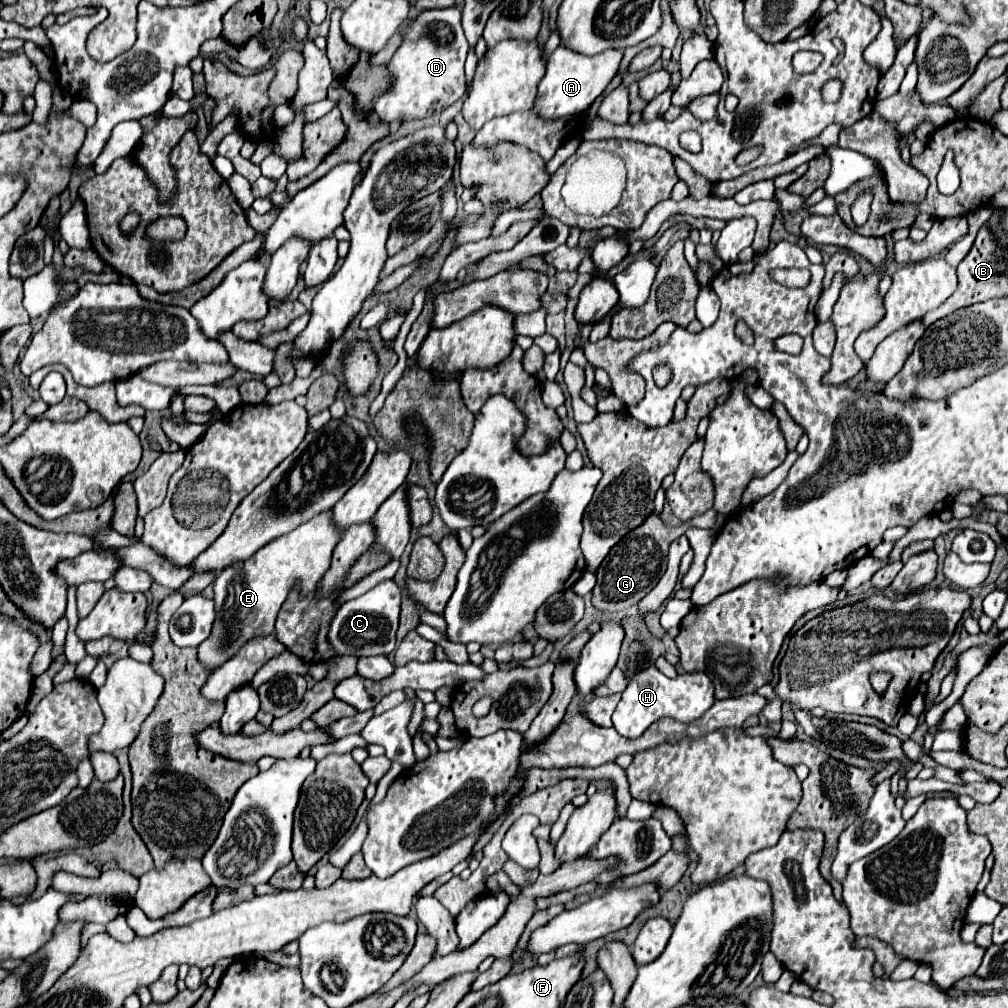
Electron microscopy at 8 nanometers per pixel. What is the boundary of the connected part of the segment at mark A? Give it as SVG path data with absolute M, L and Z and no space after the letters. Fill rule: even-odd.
M559 45L549 55L547 73L539 85L535 109L545 119L559 119L559 117L587 111L589 105L605 91L605 87L617 75L621 59L623 59L623 49L607 49L599 55L589 57L589 55L581 55L573 49L565 49L565 45Z

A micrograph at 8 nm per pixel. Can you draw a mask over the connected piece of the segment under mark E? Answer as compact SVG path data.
M329 509L311 517L305 525L293 529L293 533L277 537L277 541L265 545L265 549L259 549L247 561L223 569L213 583L217 619L209 639L199 645L199 661L209 669L215 669L231 659L251 637L273 633L277 613L295 581L299 581L305 591L313 591L329 569L331 555L339 539L341 527L333 521L333 511Z

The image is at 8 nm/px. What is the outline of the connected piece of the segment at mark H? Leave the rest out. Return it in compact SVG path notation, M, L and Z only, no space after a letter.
M647 667L645 671L637 673L633 681L623 691L623 697L613 713L613 727L623 737L635 739L639 737L651 723L659 721L661 717L675 717L679 721L695 721L713 705L713 683L705 673L683 673L675 679L665 677L657 671L657 667Z

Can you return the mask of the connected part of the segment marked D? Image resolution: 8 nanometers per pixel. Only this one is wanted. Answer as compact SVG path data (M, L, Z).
M457 7L421 11L407 29L401 47L387 63L389 73L395 77L395 83L385 95L375 101L375 113L379 115L379 119L389 123L397 121L399 117L403 117L405 121L421 119L431 115L433 111L443 111L445 107L461 99L467 87L463 71L467 49L469 45L461 29L461 11Z

